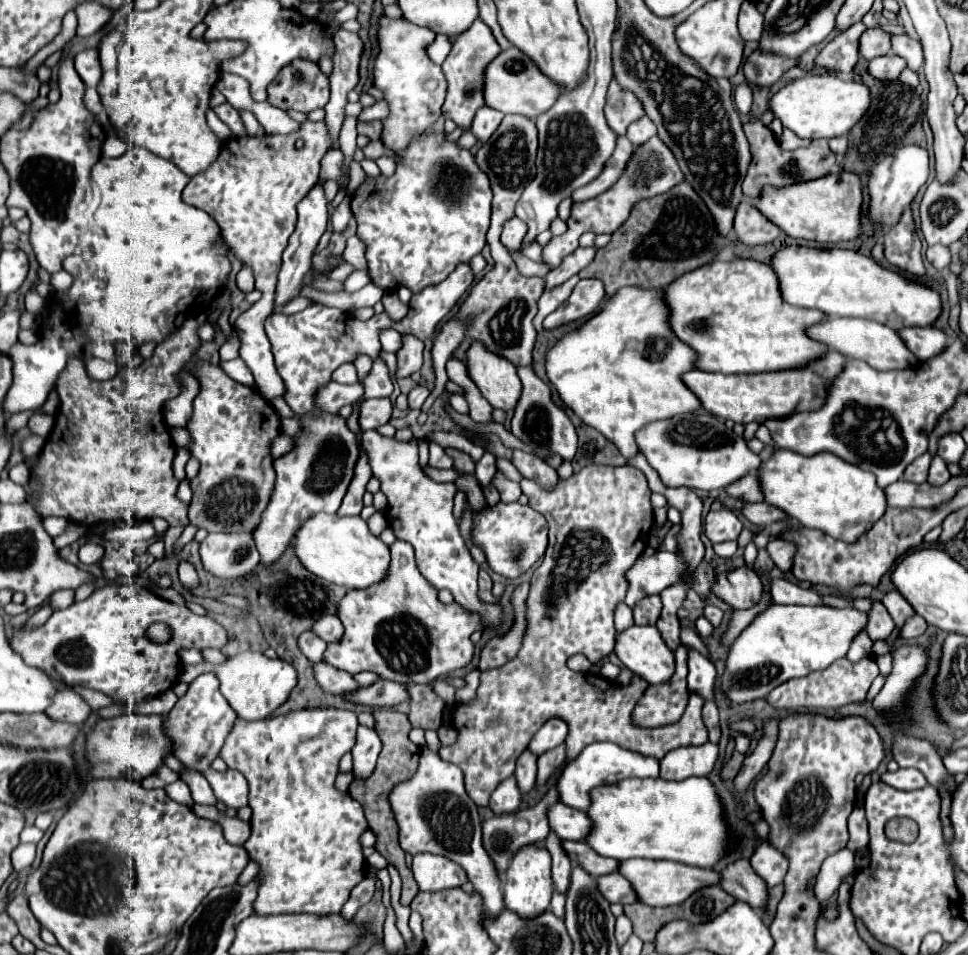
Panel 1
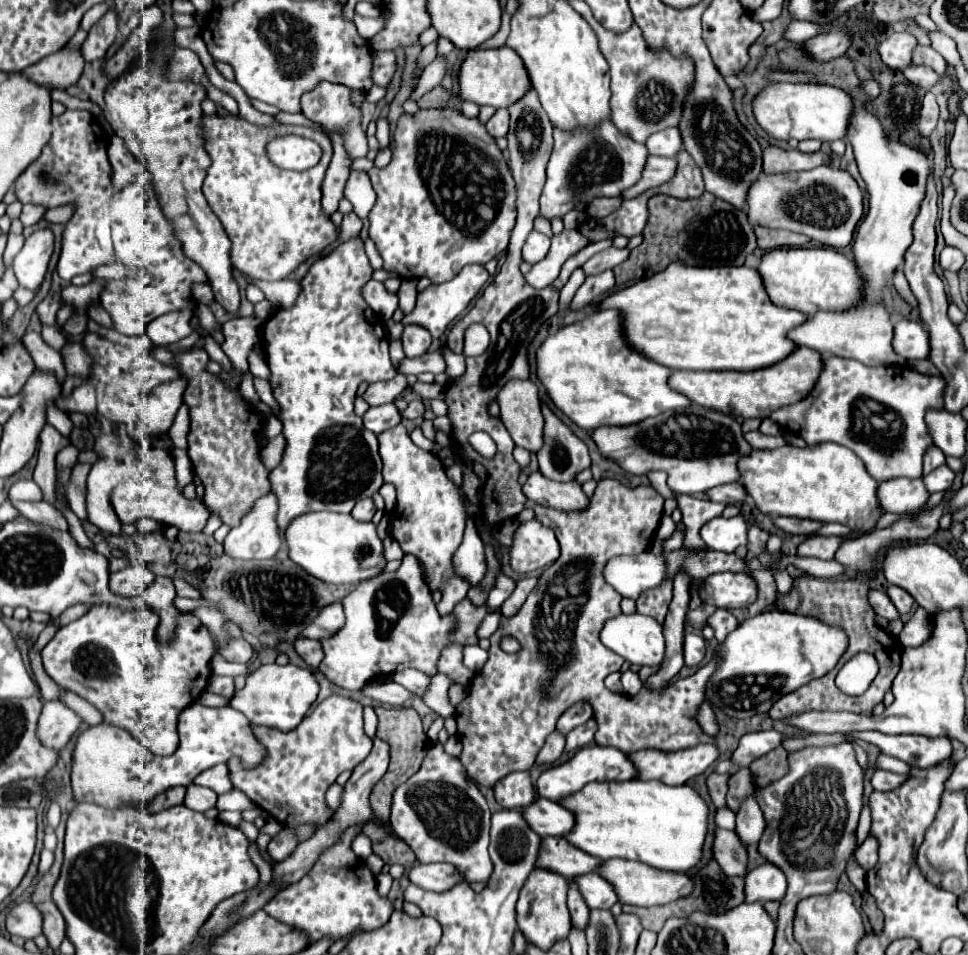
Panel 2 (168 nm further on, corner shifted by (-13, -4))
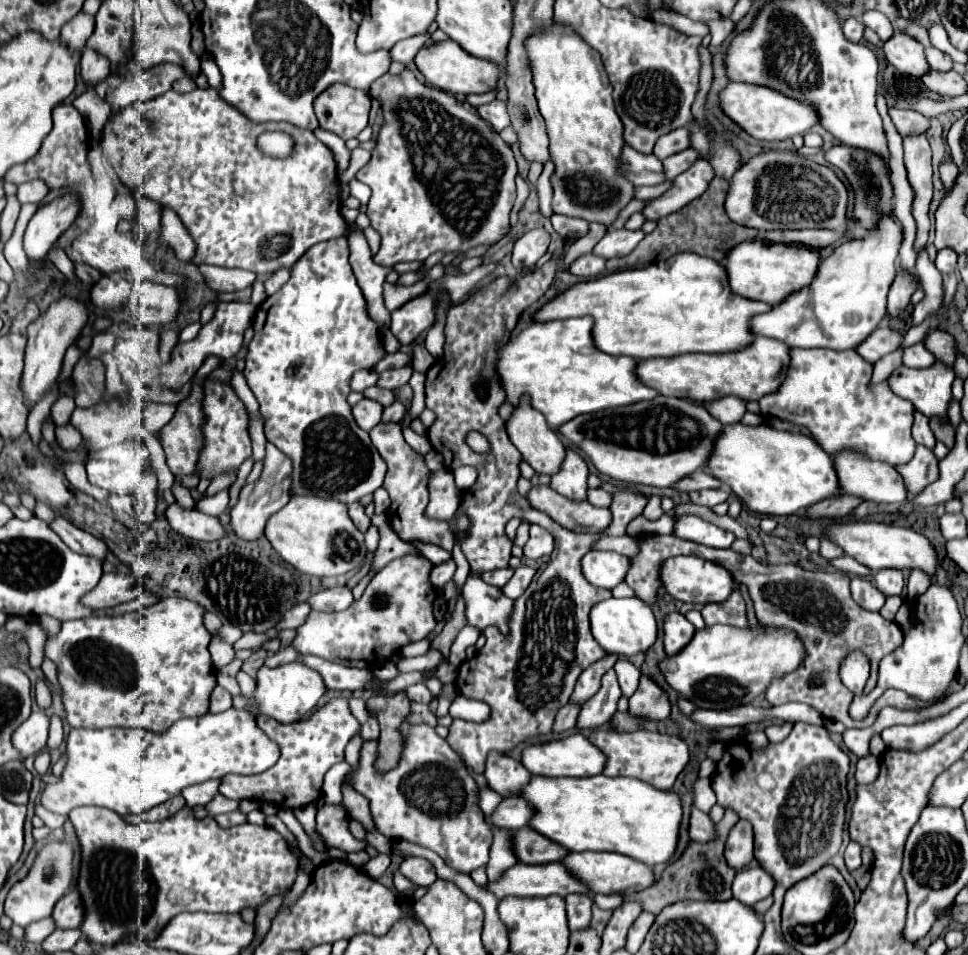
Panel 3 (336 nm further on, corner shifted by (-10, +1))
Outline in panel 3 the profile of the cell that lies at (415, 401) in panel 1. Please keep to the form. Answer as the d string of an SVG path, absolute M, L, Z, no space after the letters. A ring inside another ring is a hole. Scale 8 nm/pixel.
M394 402L388 408L384 408L382 422L400 422L404 418L404 414L406 414L406 408L400 402Z

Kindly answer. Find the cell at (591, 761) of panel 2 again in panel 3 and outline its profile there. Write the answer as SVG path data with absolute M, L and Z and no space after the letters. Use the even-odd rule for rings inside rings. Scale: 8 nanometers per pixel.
M576 732L576 734L570 734L570 736L560 738L560 740L532 744L532 746L524 748L522 750L522 764L526 766L526 770L530 774L536 774L536 776L582 778L582 776L596 776L604 770L604 754L600 754L600 750L596 746L592 746L586 736Z

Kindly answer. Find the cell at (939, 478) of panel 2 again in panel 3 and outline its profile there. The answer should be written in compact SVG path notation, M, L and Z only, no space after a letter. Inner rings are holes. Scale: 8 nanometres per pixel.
M916 446L916 452L910 462L894 466L896 472L904 480L904 488L908 492L908 500L916 498L930 482L938 478L938 460L932 450L924 446Z

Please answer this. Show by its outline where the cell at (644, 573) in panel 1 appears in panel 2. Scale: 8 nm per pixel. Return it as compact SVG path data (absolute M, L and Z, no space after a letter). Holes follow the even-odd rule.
M643 553L639 557L613 557L607 563L605 577L623 597L637 601L643 591L663 585L669 579L669 571L663 555Z

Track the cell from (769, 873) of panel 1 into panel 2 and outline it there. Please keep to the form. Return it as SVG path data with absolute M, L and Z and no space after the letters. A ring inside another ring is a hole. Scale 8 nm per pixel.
M763 863L757 869L749 871L745 877L745 893L747 903L753 901L771 901L783 899L787 891L787 877L773 863Z

